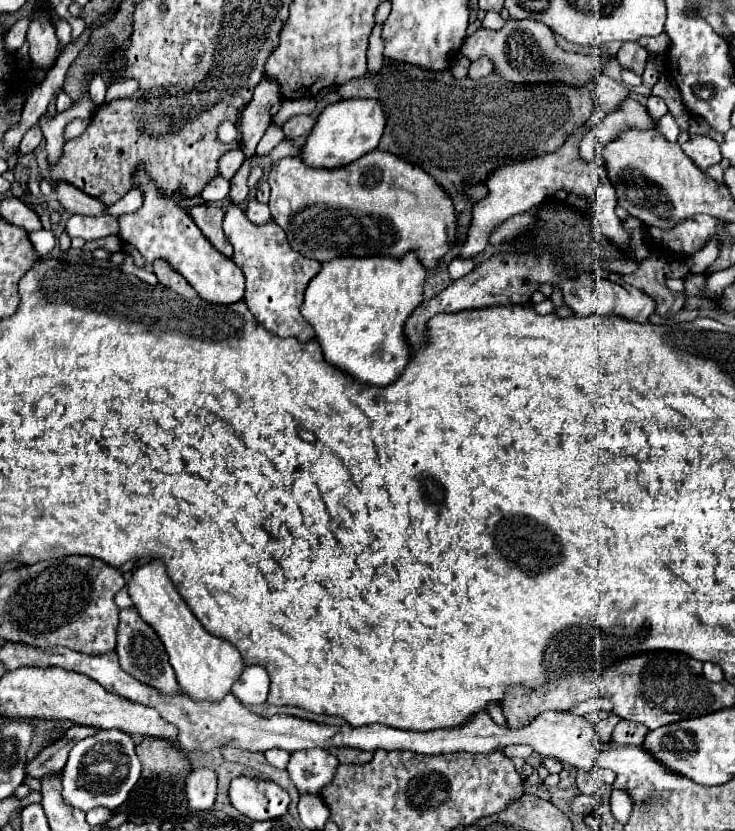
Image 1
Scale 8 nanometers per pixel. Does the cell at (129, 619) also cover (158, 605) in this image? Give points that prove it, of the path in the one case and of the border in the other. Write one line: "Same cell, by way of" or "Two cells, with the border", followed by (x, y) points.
Two cells, with the border (133, 606), (138, 615), (150, 627), (154, 628), (156, 635), (164, 644), (170, 665), (174, 668), (179, 684)

